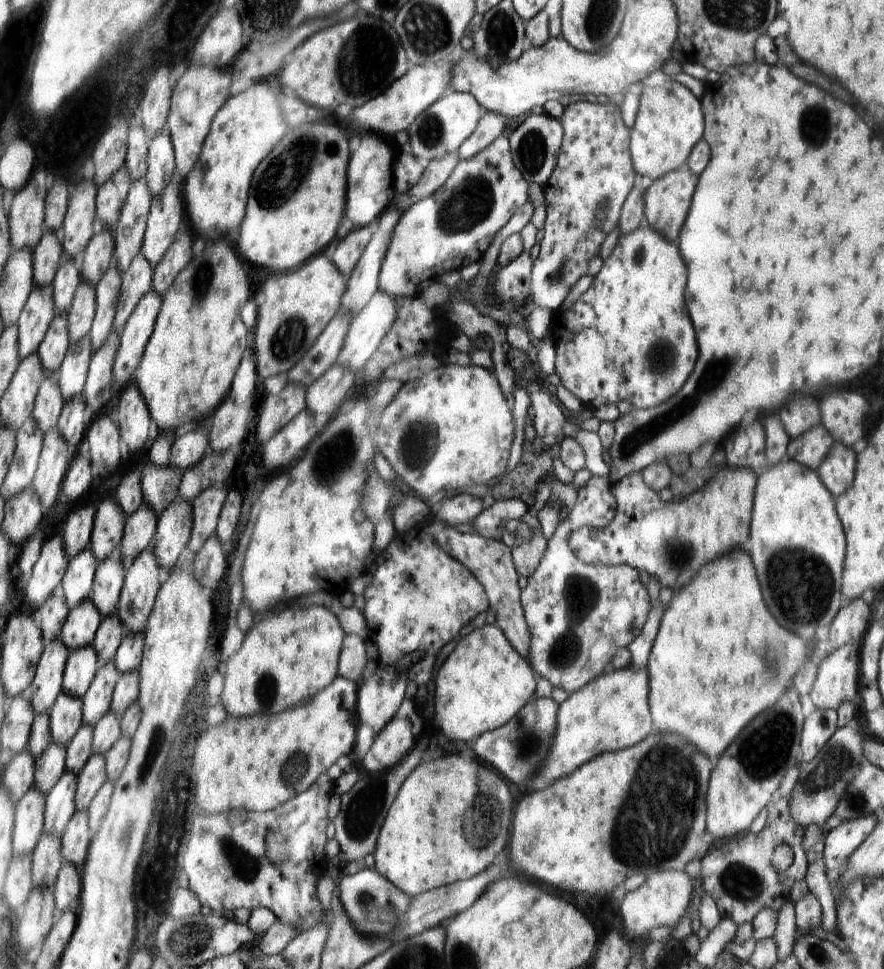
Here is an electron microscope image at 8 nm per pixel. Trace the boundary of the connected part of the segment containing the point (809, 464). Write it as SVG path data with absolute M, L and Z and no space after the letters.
M824 425L814 426L808 432L800 434L798 438L790 439L786 458L796 460L806 468L817 471L818 466L824 464L824 458L828 456L832 444L836 444L836 441L826 427Z

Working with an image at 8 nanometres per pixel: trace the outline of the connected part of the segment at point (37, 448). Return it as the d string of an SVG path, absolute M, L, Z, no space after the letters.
M34 417L26 420L17 432L16 456L1 490L6 502L34 484L44 447L44 430L38 426Z

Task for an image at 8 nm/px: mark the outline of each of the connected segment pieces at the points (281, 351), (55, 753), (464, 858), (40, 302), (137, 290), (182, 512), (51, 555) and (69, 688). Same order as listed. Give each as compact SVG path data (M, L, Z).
M322 255L308 260L308 264L304 264L296 272L272 276L264 282L262 292L266 294L266 298L258 308L254 332L257 374L266 380L269 376L288 372L308 352L318 335L341 310L346 284L347 281L340 276L340 271Z
M52 741L44 756L37 760L36 786L40 788L40 792L50 794L56 788L56 784L67 771L67 758L66 748Z
M448 754L446 758L440 758L440 760L434 760L434 762L424 762L424 764L416 766L412 770L412 774L406 778L404 786L400 786L396 796L398 798L392 802L392 806L390 806L390 810L386 814L386 820L384 820L384 824L380 829L373 852L375 856L375 870L387 877L396 888L406 892L410 897L423 895L424 892L428 892L433 888L448 886L461 880L474 878L478 872L486 871L486 868L490 866L490 862L494 860L494 856L508 842L508 832L510 832L510 822L512 822L512 794L510 794L508 786L504 784L504 780L496 772L488 770L486 766L482 766L481 761L478 762L478 760L472 760L472 758L462 758L458 754Z
M54 285L35 286L19 322L22 360L40 354L40 346L46 340L56 315Z
M142 251L140 256L136 256L130 270L124 274L122 282L117 286L122 288L122 298L120 298L115 322L116 330L120 336L126 330L126 325L132 318L132 314L138 310L138 304L142 302L142 298L146 298L152 292L154 279L155 266L152 266L152 262L146 258L146 254Z
M182 495L168 506L159 520L153 549L160 566L169 573L176 570L180 556L189 548L194 525L193 502L184 500Z
M56 535L44 543L40 560L27 588L28 598L37 610L57 594L60 586L63 586L69 562L70 556L62 536Z
M94 645L88 646L88 648L80 648L80 650L71 650L64 692L85 698L92 688L98 672L100 672L99 662L100 656L98 656Z

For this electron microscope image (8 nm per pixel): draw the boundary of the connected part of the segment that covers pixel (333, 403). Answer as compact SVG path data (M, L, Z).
M334 363L330 370L308 386L306 410L314 416L323 413L332 417L353 391L354 376L352 370L344 370L344 366Z

